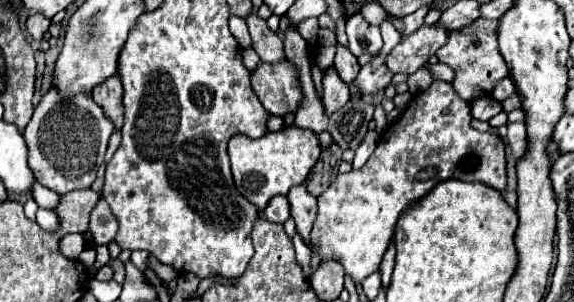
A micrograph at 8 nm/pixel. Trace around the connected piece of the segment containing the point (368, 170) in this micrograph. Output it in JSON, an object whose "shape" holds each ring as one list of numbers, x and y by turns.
{"shape":[[434,80,428,90,416,94,404,114,380,136,368,162,360,170,338,174,318,196,318,218,310,248,314,250,318,244,320,258,334,256,354,282,362,282,378,270,394,238,398,218,436,184,454,178,482,182,504,192,504,142,494,134,474,130,470,120,470,104,458,98,454,88,442,80]]}

